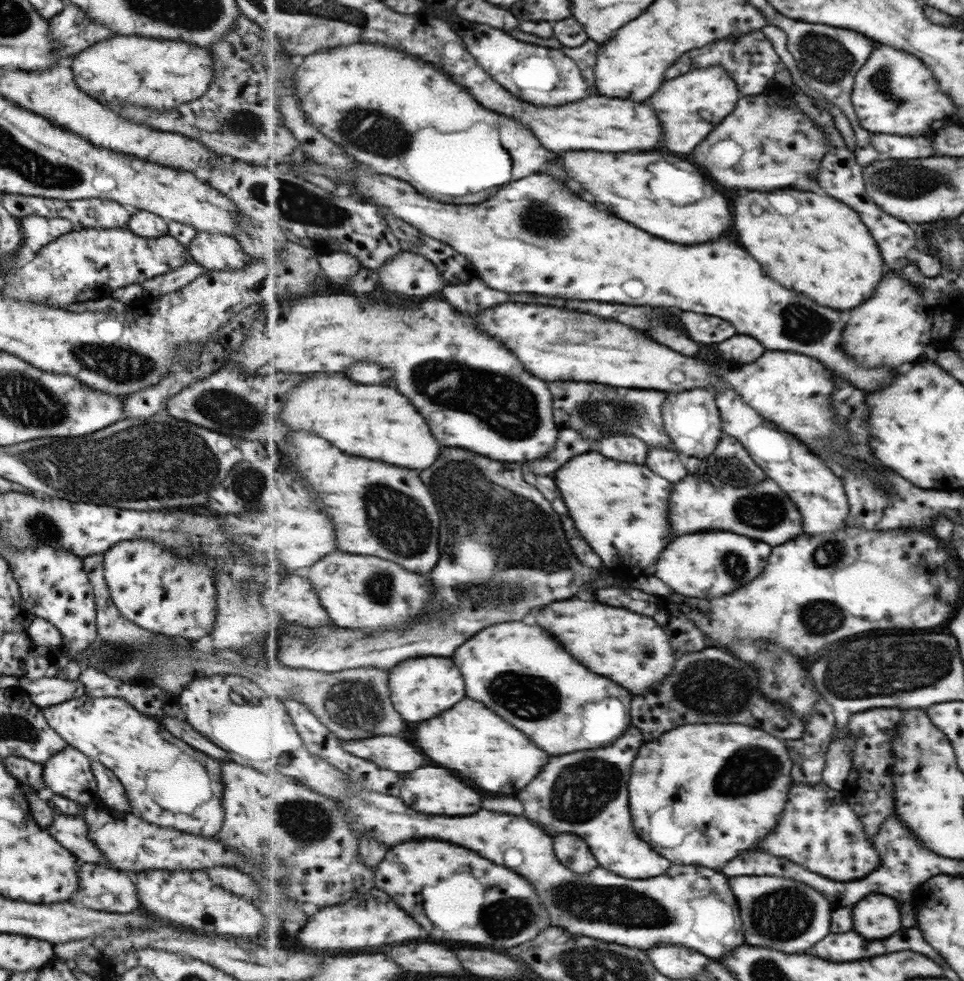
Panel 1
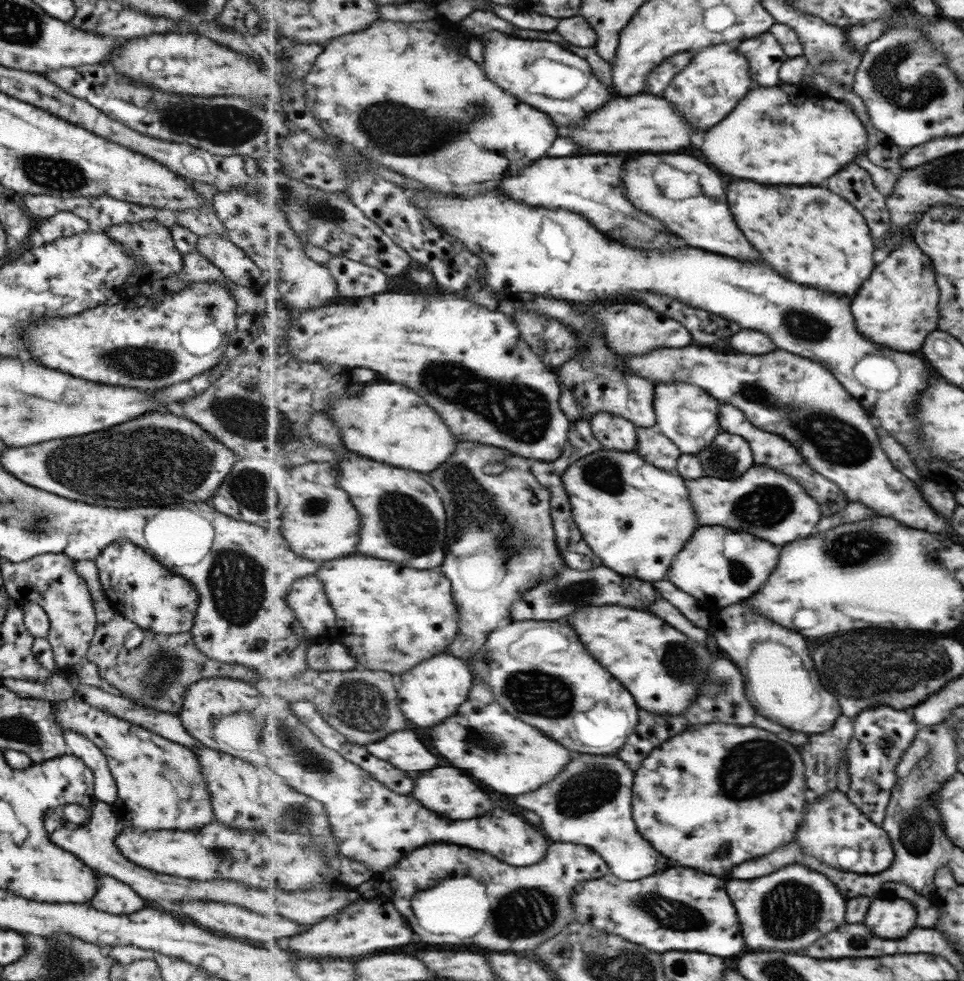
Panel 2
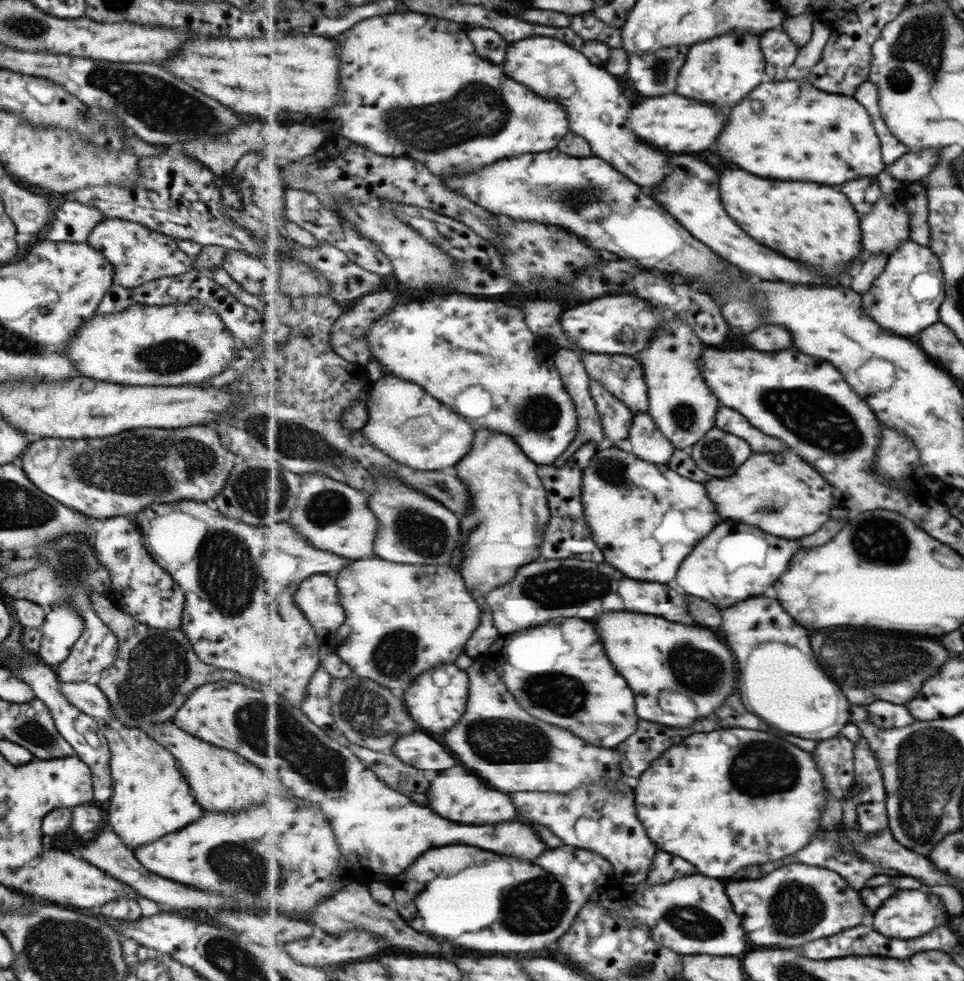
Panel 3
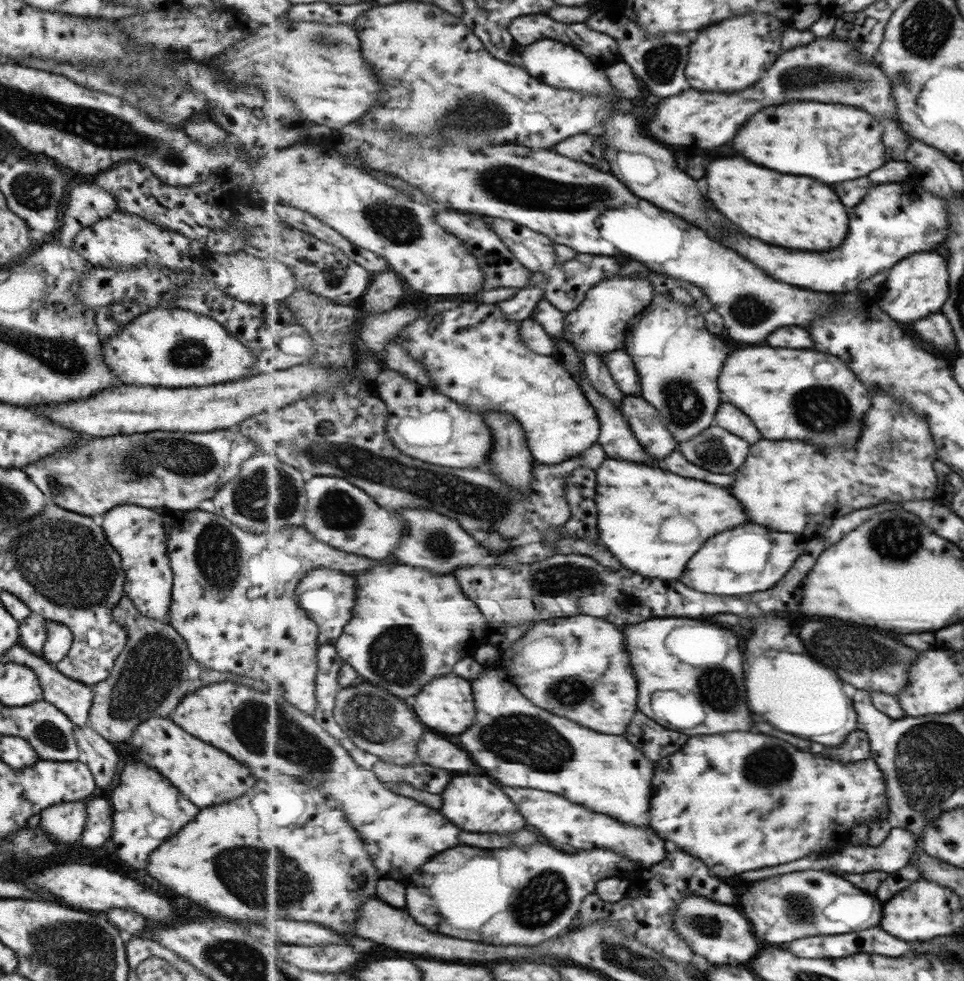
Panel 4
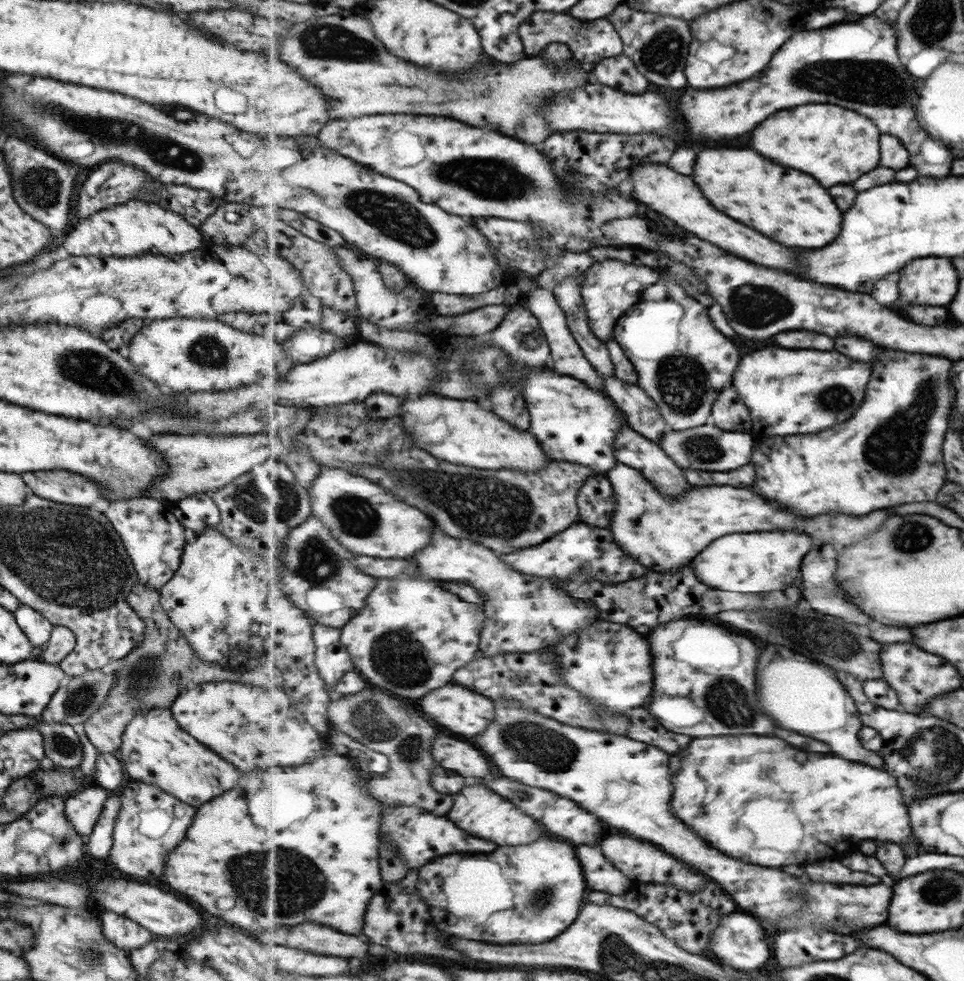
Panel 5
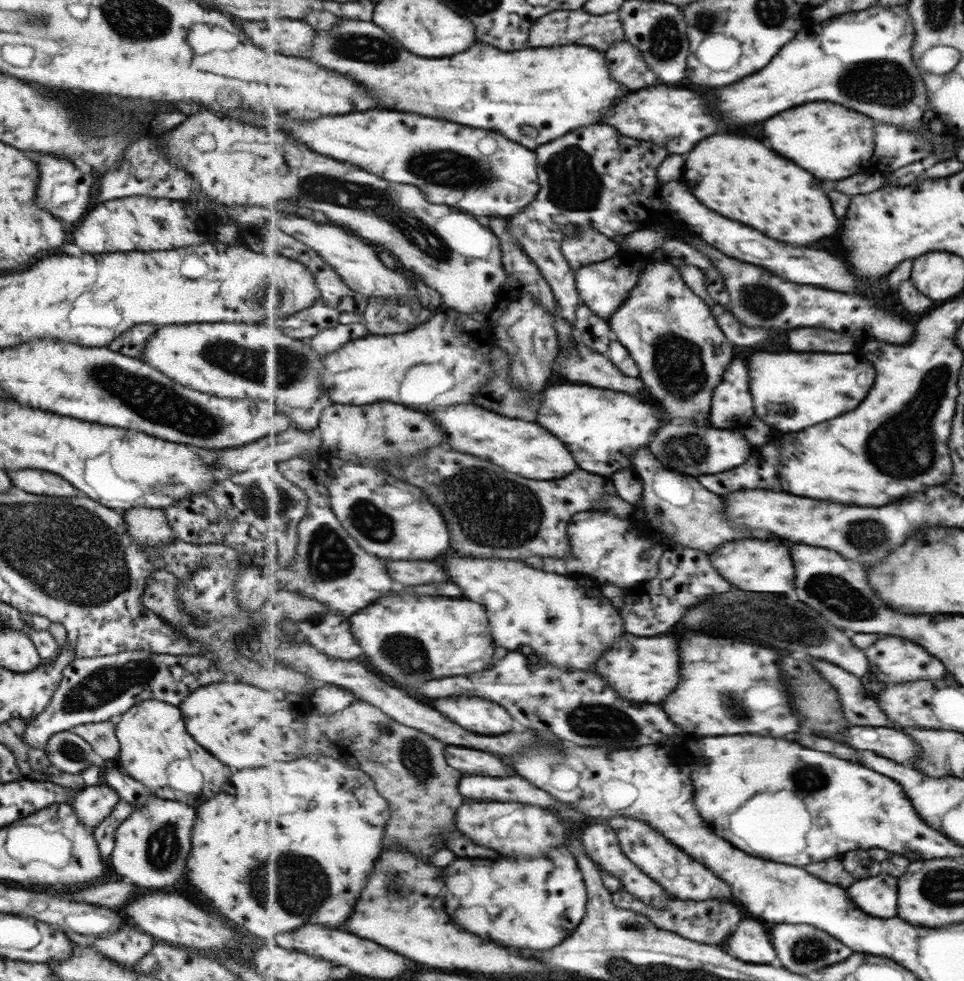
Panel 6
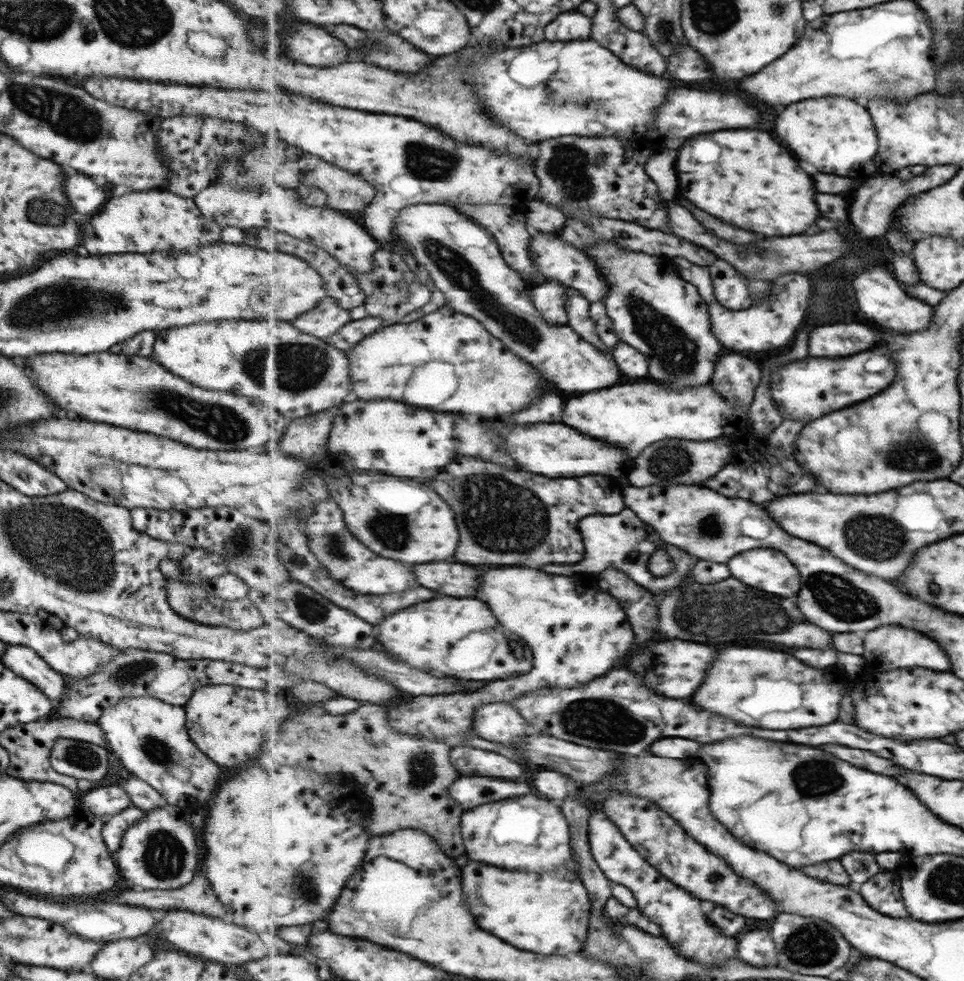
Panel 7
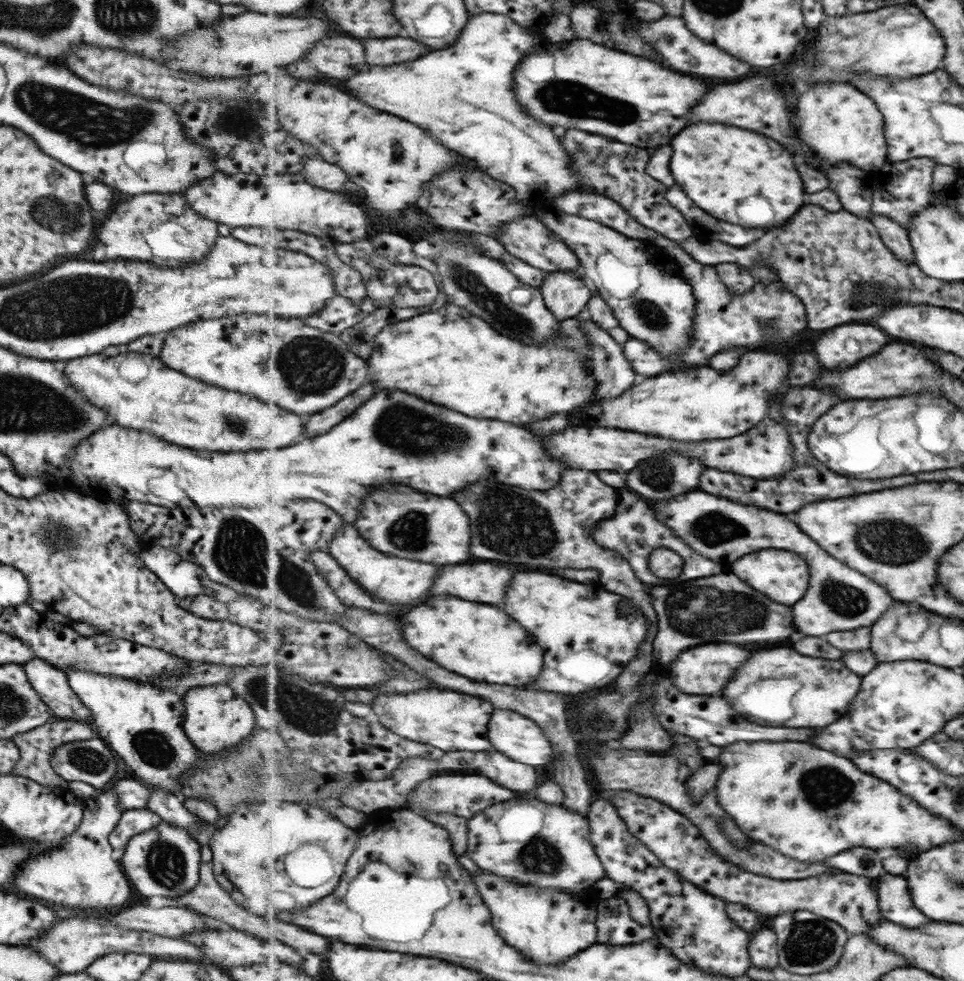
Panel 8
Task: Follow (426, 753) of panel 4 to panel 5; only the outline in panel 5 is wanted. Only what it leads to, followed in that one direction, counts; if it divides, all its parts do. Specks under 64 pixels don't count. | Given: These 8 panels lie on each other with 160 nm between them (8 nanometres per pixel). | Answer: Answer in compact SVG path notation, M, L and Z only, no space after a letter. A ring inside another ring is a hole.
M437 736L435 738L434 759L440 766L454 770L461 776L485 778L491 774L491 764L485 754L463 740L455 740L455 736Z

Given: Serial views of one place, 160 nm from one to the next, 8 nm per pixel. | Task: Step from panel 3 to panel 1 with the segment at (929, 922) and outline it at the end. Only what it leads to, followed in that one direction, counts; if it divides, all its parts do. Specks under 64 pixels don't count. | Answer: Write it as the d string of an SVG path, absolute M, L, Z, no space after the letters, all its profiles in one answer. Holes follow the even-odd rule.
M875 894L853 908L853 922L865 938L889 938L901 928L901 910L893 898Z

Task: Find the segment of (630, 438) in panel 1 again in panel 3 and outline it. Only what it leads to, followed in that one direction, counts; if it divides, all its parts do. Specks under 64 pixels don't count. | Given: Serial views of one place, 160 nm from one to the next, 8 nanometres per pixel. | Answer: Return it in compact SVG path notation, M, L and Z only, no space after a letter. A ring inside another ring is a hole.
M591 380L591 395L597 404L597 410L601 415L603 432L608 444L616 446L630 437L631 425L635 413L624 401L617 399L607 391L606 386L600 380Z

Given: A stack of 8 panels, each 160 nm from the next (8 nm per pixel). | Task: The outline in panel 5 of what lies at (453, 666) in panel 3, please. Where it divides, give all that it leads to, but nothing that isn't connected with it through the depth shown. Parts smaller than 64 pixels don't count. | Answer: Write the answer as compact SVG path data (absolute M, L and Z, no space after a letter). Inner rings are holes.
M451 682L449 685L435 689L433 692L420 698L419 711L432 723L441 726L449 734L465 734L475 736L489 728L491 720L494 721L495 705L487 695L479 694L470 687Z

